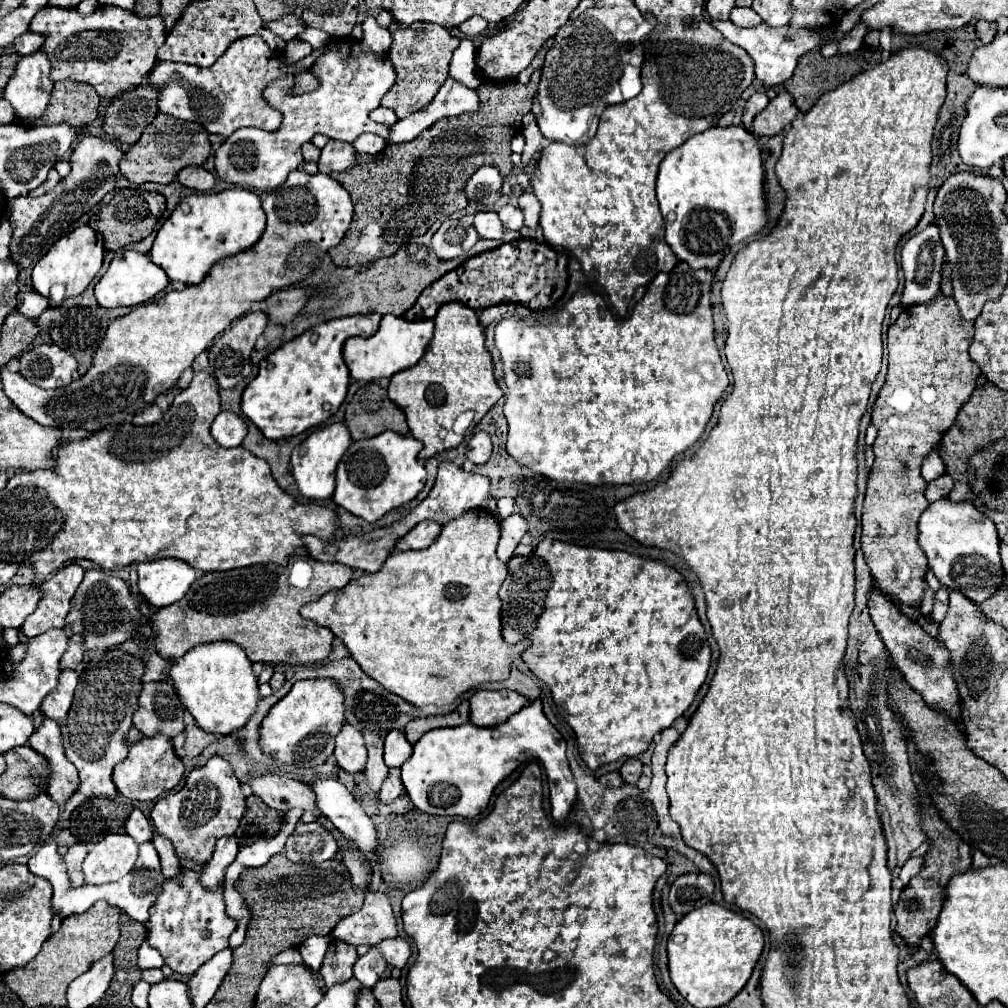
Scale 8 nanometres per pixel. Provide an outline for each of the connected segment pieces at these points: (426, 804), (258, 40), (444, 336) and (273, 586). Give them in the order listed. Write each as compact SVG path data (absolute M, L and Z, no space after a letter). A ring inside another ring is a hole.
M540 699L528 703L506 723L500 723L500 727L464 723L460 727L428 731L418 739L412 757L400 769L404 787L422 813L474 819L488 807L494 787L530 757L546 769L554 821L566 821L570 807L576 801L576 783L566 759L566 741L544 717Z
M252 35L232 43L210 69L156 61L148 73L148 83L162 89L158 91L160 113L200 123L210 133L228 137L242 127L260 127L264 131L276 131L280 127L282 115L262 99L262 89L284 75L280 71L282 67L286 67L286 59L272 51L260 35Z
M454 301L442 305L434 321L436 321L436 333L424 357L414 367L392 375L388 387L388 397L396 405L400 405L400 409L408 417L408 427L412 437L424 443L424 449L420 451L422 459L434 457L430 455L430 445L448 447L448 449L460 445L464 435L458 435L452 429L460 413L474 409L476 415L474 423L478 423L502 397L502 389L498 387L494 377L492 355L486 351L484 345L486 339L484 327L480 325L476 311L466 307L464 303ZM430 435L436 435L446 441L432 443Z
M310 559L310 565L314 575L306 589L292 587L288 583L286 567L278 567L276 563L202 575L196 583L192 583L184 599L152 613L150 621L156 653L174 663L196 645L208 641L232 641L246 651L250 661L272 665L322 663L332 651L334 635L328 627L304 619L300 615L300 607L310 601L318 601L332 589L342 589L352 579L354 571L340 563L322 563L316 559Z

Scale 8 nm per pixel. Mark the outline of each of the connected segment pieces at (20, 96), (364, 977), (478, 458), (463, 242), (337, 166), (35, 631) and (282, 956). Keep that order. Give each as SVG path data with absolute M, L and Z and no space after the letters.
M42 49L20 57L4 89L4 99L14 107L16 117L40 117L50 103L52 79L50 61Z
M370 949L354 965L354 977L364 987L374 987L380 981L380 977L384 977L384 973L386 973L386 959L376 949Z
M484 431L474 433L472 439L468 441L468 447L466 447L466 459L480 465L480 463L486 463L490 459L490 453L492 453L490 435Z
M446 219L432 237L432 249L440 259L454 259L472 249L478 241L478 233L462 219Z
M328 141L326 147L322 149L322 157L318 161L318 169L322 173L332 173L332 171L348 169L352 163L356 163L354 155L356 155L356 149L350 143Z
M70 563L62 567L52 579L46 579L40 585L42 599L38 603L38 609L22 625L26 639L34 639L48 629L64 627L64 619L70 611L70 599L74 597L82 577L84 569L78 563Z
M290 948L288 951L283 951L278 955L275 955L271 959L271 965L279 965L279 964L293 964L298 963L298 965L302 965L302 967L308 967L306 963L304 963L304 959L300 957L300 953L296 951L296 948Z

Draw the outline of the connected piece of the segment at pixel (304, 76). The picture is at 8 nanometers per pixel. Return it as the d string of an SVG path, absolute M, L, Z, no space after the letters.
M300 71L300 73L294 73L294 77L298 79L296 83L296 91L298 93L304 93L304 91L314 91L318 87L316 79L308 73L308 71Z

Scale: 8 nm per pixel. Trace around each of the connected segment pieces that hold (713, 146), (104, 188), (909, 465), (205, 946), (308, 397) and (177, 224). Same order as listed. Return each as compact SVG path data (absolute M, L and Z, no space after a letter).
M712 127L712 129L706 129L704 133L696 133L694 137L690 137L684 145L676 147L674 151L670 151L664 161L660 163L660 171L658 171L658 181L656 181L656 195L658 195L658 201L660 201L660 211L664 215L664 221L666 221L666 243L670 245L670 249L674 251L674 255L680 259L680 261L686 261L692 269L710 269L714 271L720 261L724 259L724 255L730 251L732 245L760 233L766 223L768 223L768 207L766 207L766 191L764 191L764 165L762 165L762 155L760 155L760 145L758 145L758 139L746 131L744 127Z
M82 137L76 145L70 165L72 171L64 177L54 191L42 197L16 197L10 201L10 225L12 225L12 243L10 243L10 259L20 269L34 267L42 255L42 249L56 235L64 235L74 221L78 221L86 211L90 211L106 193L114 191L114 183L118 177L118 163L124 151L120 143L98 139L98 137Z
M938 293L936 299L928 303L904 307L900 317L888 327L888 375L872 411L872 425L878 429L878 437L872 445L876 459L868 477L862 513L862 551L876 587L886 597L898 599L900 603L906 603L910 607L920 605L926 587L924 577L928 563L924 551L918 545L918 519L928 507L928 501L924 497L926 481L920 475L920 467L924 457L952 427L960 407L970 399L972 391L976 389L980 367L968 355L972 337L974 321L962 319L956 301L952 297L946 297L944 293Z
M184 869L176 879L166 879L162 893L150 907L148 945L158 949L164 963L180 975L194 975L208 959L228 947L228 937L236 929L236 921L226 915L224 885L210 891L200 883L200 873Z
M378 313L330 319L272 351L260 363L260 373L242 395L244 415L268 439L286 439L324 423L342 405L350 383L350 373L342 357L344 341L354 335L372 337L378 331L380 319L382 315Z
M234 187L220 193L196 193L184 201L190 205L190 213L184 213L178 205L158 229L150 251L150 259L166 271L170 281L198 285L216 261L250 249L264 233L266 213L260 197L248 189Z

